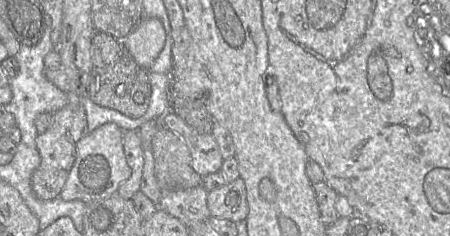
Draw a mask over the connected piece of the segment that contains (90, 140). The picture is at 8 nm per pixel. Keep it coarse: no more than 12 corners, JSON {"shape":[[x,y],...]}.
{"shape":[[105,123],[76,144],[59,197],[88,204],[130,177],[123,131]]}

